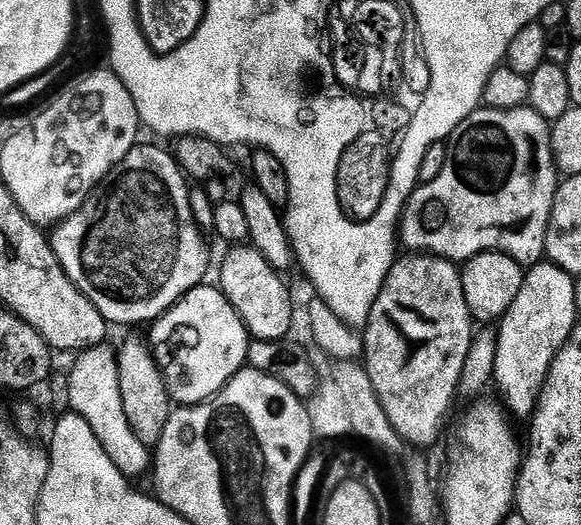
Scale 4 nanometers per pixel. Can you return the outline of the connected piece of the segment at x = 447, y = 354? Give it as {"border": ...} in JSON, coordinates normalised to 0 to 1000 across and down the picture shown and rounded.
{"border":[[[699,484],[687,486],[671,510],[668,530],[647,568],[647,575],[637,592],[637,604],[627,627],[627,678],[637,688],[627,693],[628,709],[639,722],[640,735],[651,752],[652,766],[666,789],[670,804],[692,832],[701,848],[706,846],[740,846],[754,830],[754,813],[761,808],[761,798],[775,785],[775,768],[790,745],[788,730],[793,720],[793,705],[799,699],[799,686],[806,676],[807,659],[812,655],[819,630],[818,611],[809,606],[806,575],[799,575],[799,545],[795,543],[795,520],[790,505],[778,495],[766,495],[762,488],[744,488],[738,484]]]}

